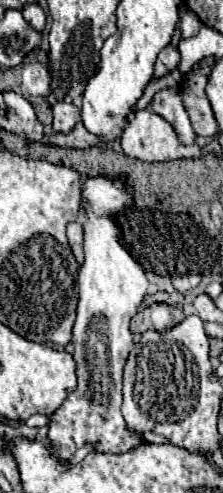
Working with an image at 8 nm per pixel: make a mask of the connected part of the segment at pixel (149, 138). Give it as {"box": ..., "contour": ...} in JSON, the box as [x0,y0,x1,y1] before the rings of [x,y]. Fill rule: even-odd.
{"box":[120,110,200,162],"contour":[[[138,110],[120,138],[122,152],[144,162],[166,162],[178,158],[200,158],[198,144],[180,144],[174,128],[166,120],[158,120],[156,112]]]}

